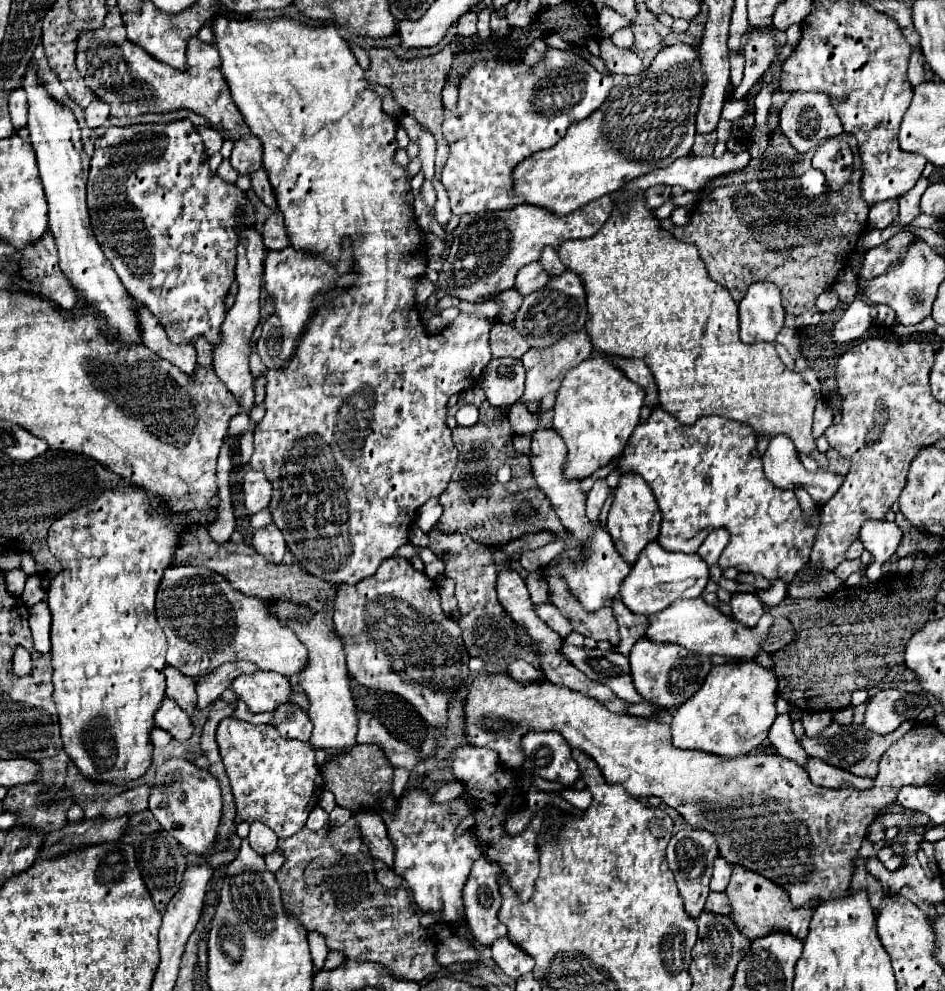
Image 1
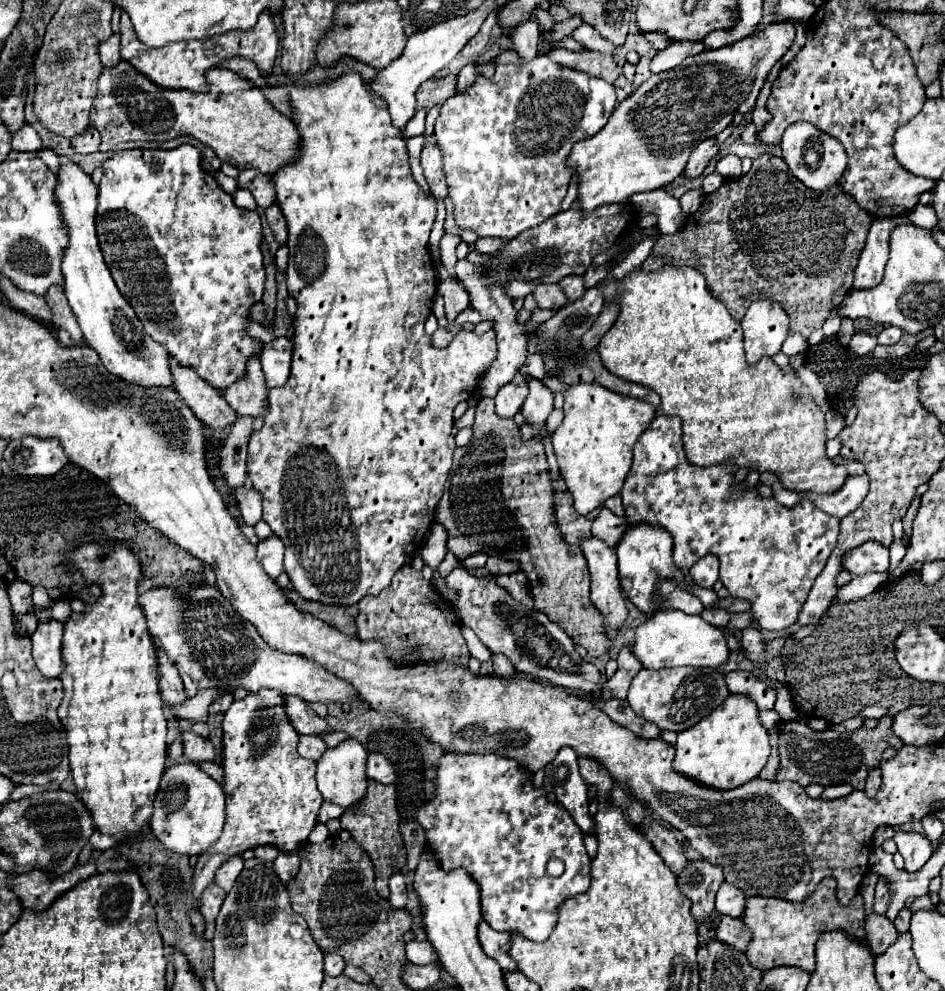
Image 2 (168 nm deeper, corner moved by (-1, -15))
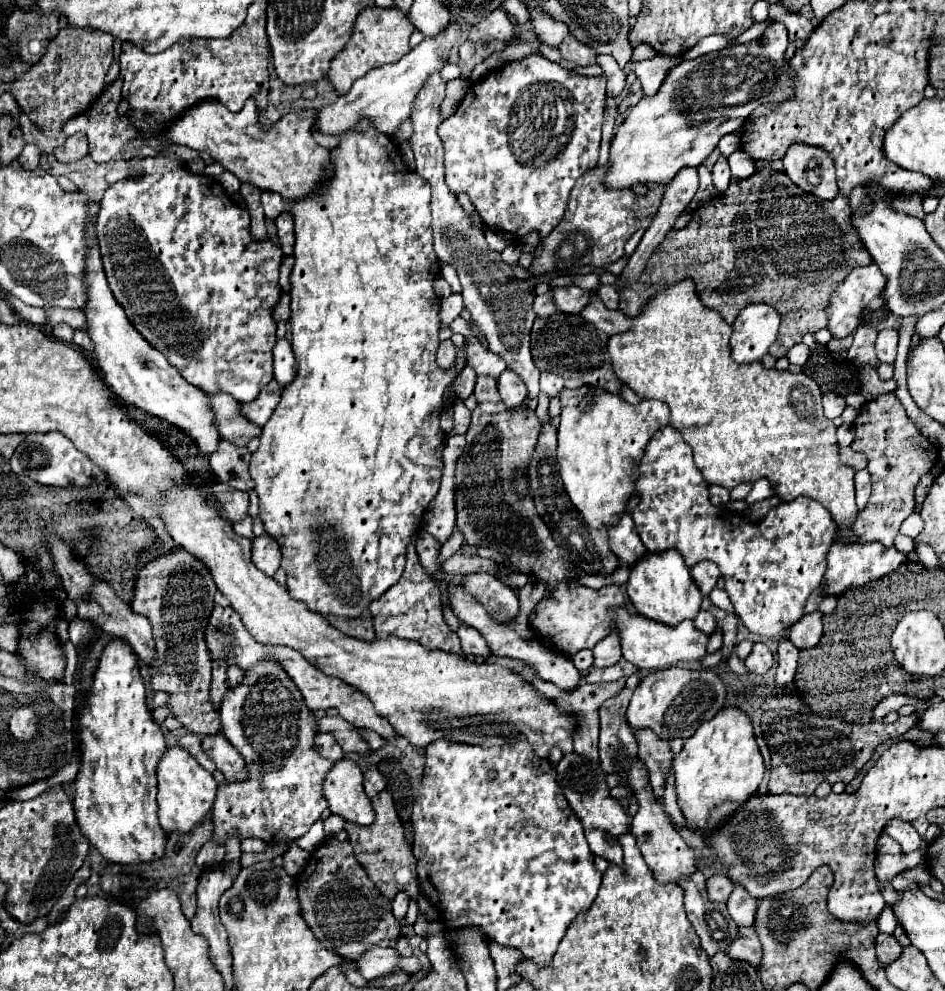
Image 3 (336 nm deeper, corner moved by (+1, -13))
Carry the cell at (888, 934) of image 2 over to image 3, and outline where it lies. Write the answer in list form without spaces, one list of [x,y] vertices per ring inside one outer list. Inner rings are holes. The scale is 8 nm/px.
[[[879,934],[875,948],[877,948],[877,960],[879,960],[881,966],[891,964],[895,958],[899,958],[899,954],[903,950],[903,946],[891,934]]]

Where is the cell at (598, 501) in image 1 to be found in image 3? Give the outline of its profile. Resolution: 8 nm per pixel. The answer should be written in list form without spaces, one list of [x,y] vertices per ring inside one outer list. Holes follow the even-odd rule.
[[[619,514],[617,522],[607,528],[607,538],[609,548],[619,556],[623,564],[633,564],[637,562],[637,558],[641,558],[641,554],[645,554],[645,546],[637,536],[635,524],[629,514]]]

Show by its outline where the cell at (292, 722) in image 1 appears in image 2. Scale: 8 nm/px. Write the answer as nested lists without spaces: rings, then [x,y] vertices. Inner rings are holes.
[[[301,736],[299,740],[299,754],[303,758],[317,762],[325,754],[325,750],[327,750],[327,744],[319,736]]]

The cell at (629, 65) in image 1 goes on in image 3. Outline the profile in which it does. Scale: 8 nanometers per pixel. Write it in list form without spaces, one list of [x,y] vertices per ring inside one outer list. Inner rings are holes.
[[[567,36],[561,44],[559,44],[559,52],[565,60],[575,62],[579,66],[591,66],[597,62],[597,52],[591,50],[591,46],[585,46],[581,42],[577,42],[573,36]]]

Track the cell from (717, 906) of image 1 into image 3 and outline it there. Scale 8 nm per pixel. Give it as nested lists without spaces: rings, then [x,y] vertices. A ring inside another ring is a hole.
[[[753,926],[739,928],[737,938],[733,938],[733,942],[729,944],[727,954],[733,960],[743,960],[743,962],[747,962],[747,964],[757,968],[759,962],[761,962],[761,944],[759,944],[755,928]]]

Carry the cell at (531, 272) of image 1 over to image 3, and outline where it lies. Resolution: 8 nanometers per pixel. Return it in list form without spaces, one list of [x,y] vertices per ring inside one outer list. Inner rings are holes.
[[[563,286],[563,288],[553,288],[553,302],[557,310],[567,312],[567,314],[579,314],[581,308],[587,304],[587,290],[581,290],[579,286]]]

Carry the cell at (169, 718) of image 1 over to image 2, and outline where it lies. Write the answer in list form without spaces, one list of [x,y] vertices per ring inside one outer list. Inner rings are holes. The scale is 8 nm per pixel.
[[[181,732],[181,736],[185,740],[185,758],[189,758],[191,762],[203,762],[203,760],[209,760],[209,762],[215,760],[217,762],[217,760],[223,760],[223,756],[215,752],[209,738],[203,738],[195,732]]]

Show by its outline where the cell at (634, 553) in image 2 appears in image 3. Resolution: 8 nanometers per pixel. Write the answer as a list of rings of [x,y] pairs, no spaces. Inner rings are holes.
[[[673,548],[663,552],[647,552],[635,564],[631,564],[627,594],[641,616],[657,622],[665,622],[665,624],[679,624],[681,620],[687,620],[687,618],[693,620],[703,600],[703,594],[693,582],[689,566],[685,566],[685,560],[679,554],[679,550],[673,550]]]

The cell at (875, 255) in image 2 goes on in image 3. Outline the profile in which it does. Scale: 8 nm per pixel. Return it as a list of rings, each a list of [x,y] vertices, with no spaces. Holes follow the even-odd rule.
[[[877,264],[853,268],[849,272],[849,276],[843,280],[843,284],[837,288],[837,292],[831,296],[831,302],[829,302],[829,324],[827,324],[827,328],[831,330],[831,334],[837,338],[853,334],[853,330],[861,324],[865,310],[879,310],[883,306],[883,302],[879,298],[883,286],[885,286],[885,276],[881,274]]]

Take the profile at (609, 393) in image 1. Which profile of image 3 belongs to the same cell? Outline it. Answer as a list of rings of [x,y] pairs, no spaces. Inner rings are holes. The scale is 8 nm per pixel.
[[[581,386],[577,390],[561,390],[561,424],[557,428],[557,462],[559,476],[563,480],[565,492],[571,502],[577,506],[581,516],[589,526],[599,528],[601,524],[609,526],[617,516],[625,510],[625,504],[633,492],[633,482],[637,480],[637,466],[643,456],[643,450],[649,438],[669,424],[669,408],[657,400],[641,400],[639,404],[629,404],[621,396],[613,396],[601,388]]]

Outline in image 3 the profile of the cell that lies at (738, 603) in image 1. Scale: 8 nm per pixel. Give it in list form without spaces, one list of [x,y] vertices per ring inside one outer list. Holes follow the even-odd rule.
[[[761,642],[753,644],[751,654],[745,658],[747,670],[753,674],[765,674],[771,668],[771,664],[773,664],[773,654],[771,654],[769,646],[761,644]]]

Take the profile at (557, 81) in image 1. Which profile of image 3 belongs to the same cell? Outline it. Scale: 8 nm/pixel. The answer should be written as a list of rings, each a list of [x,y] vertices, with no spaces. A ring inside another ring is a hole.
[[[541,54],[505,64],[485,80],[475,82],[461,100],[457,112],[445,118],[439,128],[445,146],[447,186],[455,194],[465,192],[481,214],[483,224],[491,230],[509,232],[515,238],[523,238],[521,234],[531,230],[547,236],[549,230],[559,224],[575,180],[597,164],[605,110],[605,82],[605,78],[581,76],[567,70]]]

